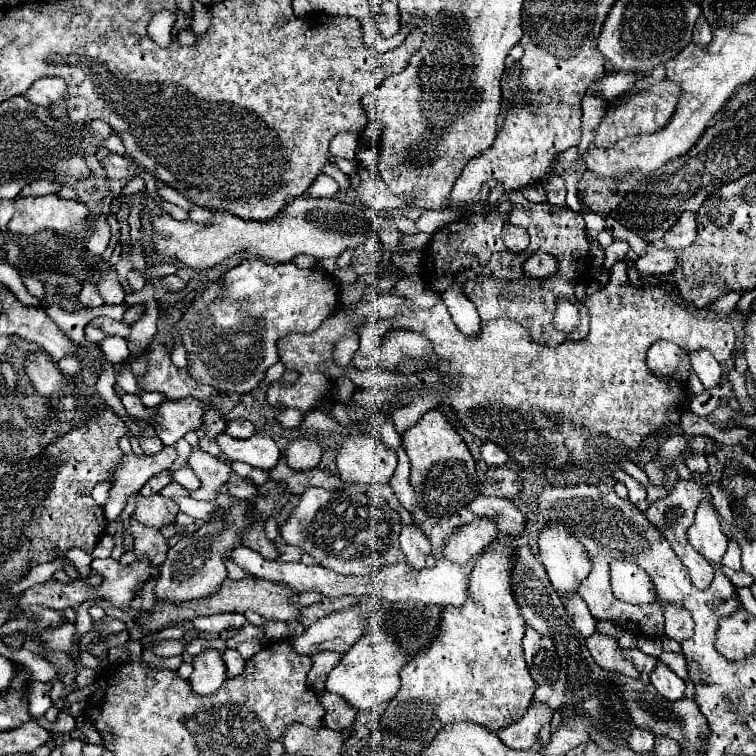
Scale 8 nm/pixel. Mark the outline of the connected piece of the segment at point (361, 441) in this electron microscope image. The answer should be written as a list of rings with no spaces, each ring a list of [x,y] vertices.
[[[348,435],[336,459],[342,483],[358,483],[362,487],[386,485],[396,469],[396,453],[372,435]]]

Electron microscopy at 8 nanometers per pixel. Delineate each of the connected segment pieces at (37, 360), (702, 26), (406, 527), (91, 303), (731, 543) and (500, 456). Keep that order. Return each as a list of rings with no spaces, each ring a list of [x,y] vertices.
[[[44,351],[28,355],[24,359],[24,371],[30,377],[32,385],[36,385],[38,393],[42,393],[44,397],[62,397],[64,375],[56,369],[56,365]]]
[[[700,19],[700,21],[696,21],[696,25],[694,25],[694,37],[692,37],[692,41],[694,41],[696,45],[700,45],[700,47],[704,47],[704,45],[710,45],[710,41],[712,41],[712,33],[710,33],[710,25],[706,23],[706,19]]]
[[[404,523],[400,531],[400,549],[412,569],[424,569],[430,555],[430,543],[414,523]]]
[[[89,280],[83,285],[79,300],[81,304],[87,308],[96,308],[104,304],[97,286]]]
[[[728,539],[728,551],[726,555],[722,557],[722,563],[734,571],[740,571],[742,565],[740,565],[740,545],[734,541],[734,539]]]
[[[484,443],[480,447],[480,455],[482,455],[484,463],[490,467],[500,467],[508,461],[508,455],[502,449],[498,449],[494,443]]]

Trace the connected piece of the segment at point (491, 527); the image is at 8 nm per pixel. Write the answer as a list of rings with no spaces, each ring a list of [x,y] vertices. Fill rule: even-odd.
[[[478,517],[478,519],[474,519],[472,523],[460,527],[458,533],[454,533],[454,535],[446,541],[444,557],[450,559],[450,561],[454,561],[454,563],[466,563],[470,557],[482,553],[496,537],[498,537],[498,525],[496,525],[496,521],[490,519],[490,517]]]

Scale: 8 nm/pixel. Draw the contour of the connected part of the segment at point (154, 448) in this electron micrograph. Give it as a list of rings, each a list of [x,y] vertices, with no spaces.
[[[137,421],[139,425],[142,425],[143,434],[138,438],[140,446],[143,452],[147,455],[152,455],[162,450],[162,441],[156,437],[156,431],[152,429],[152,425],[148,425],[146,421]]]

